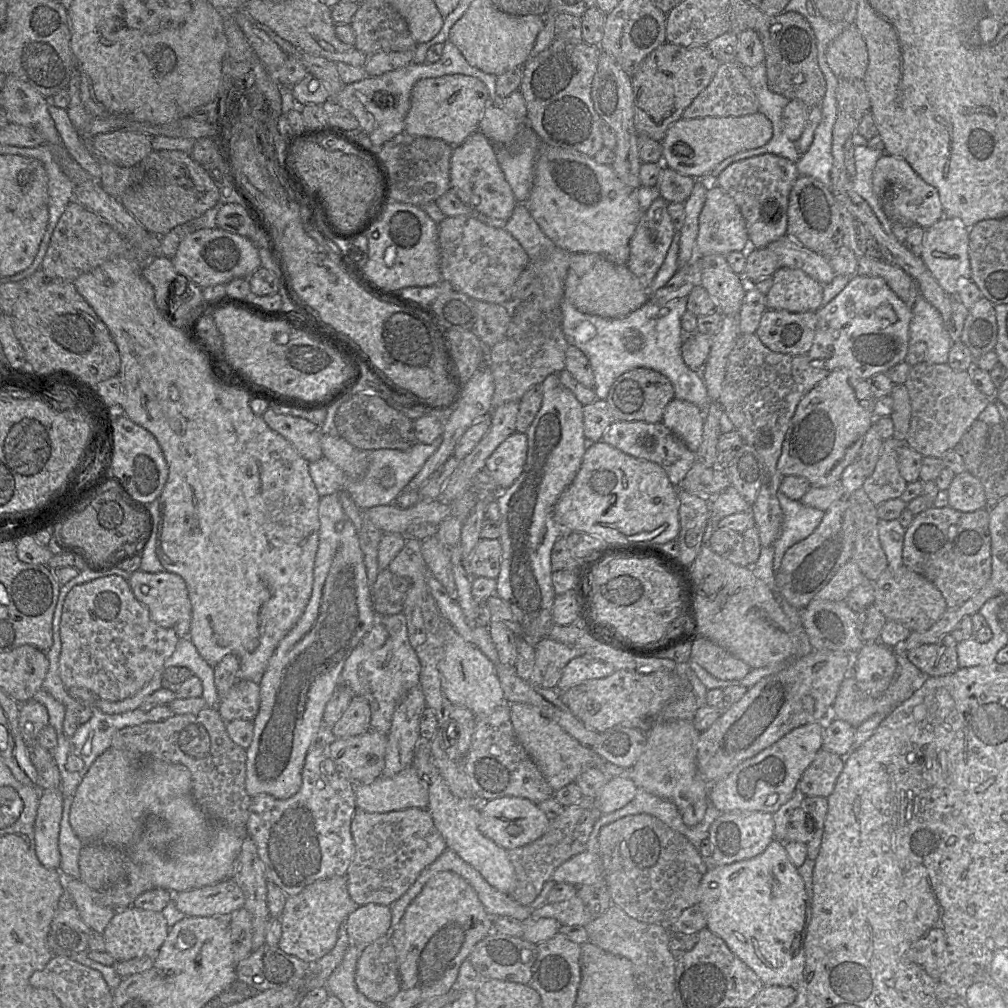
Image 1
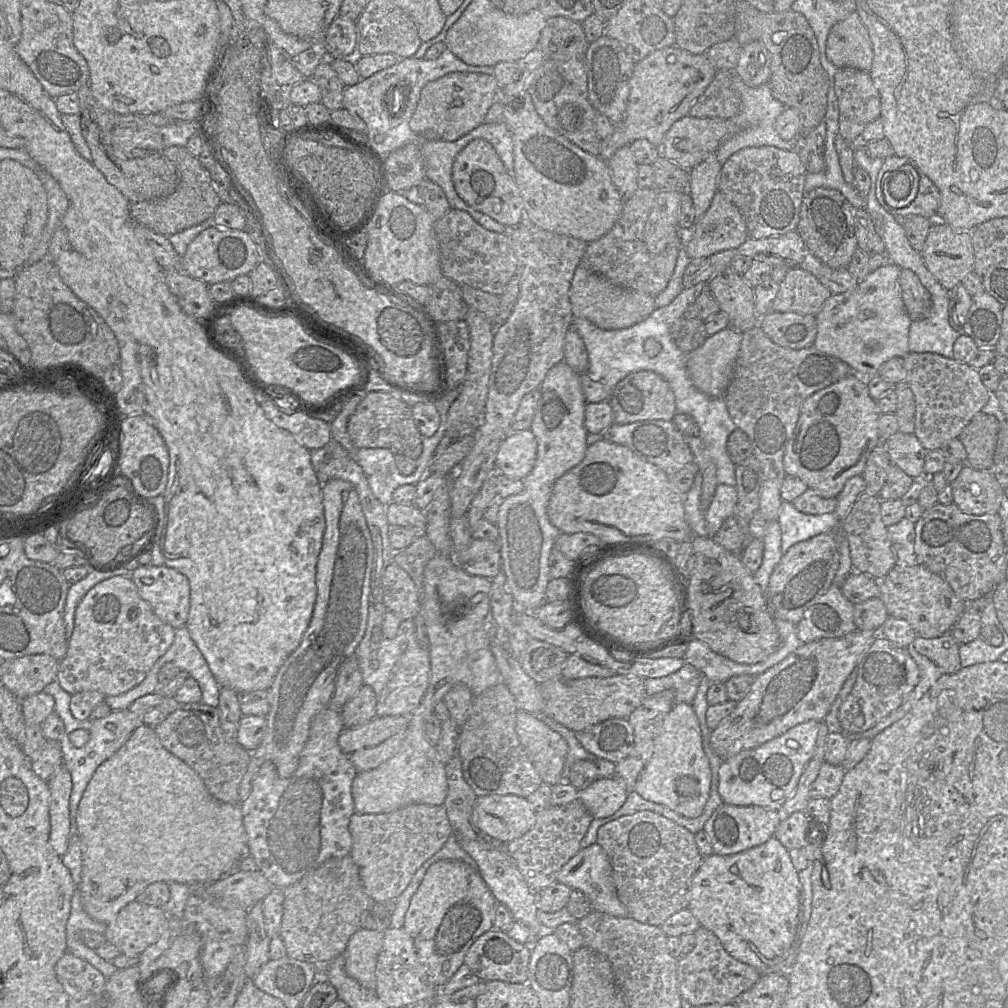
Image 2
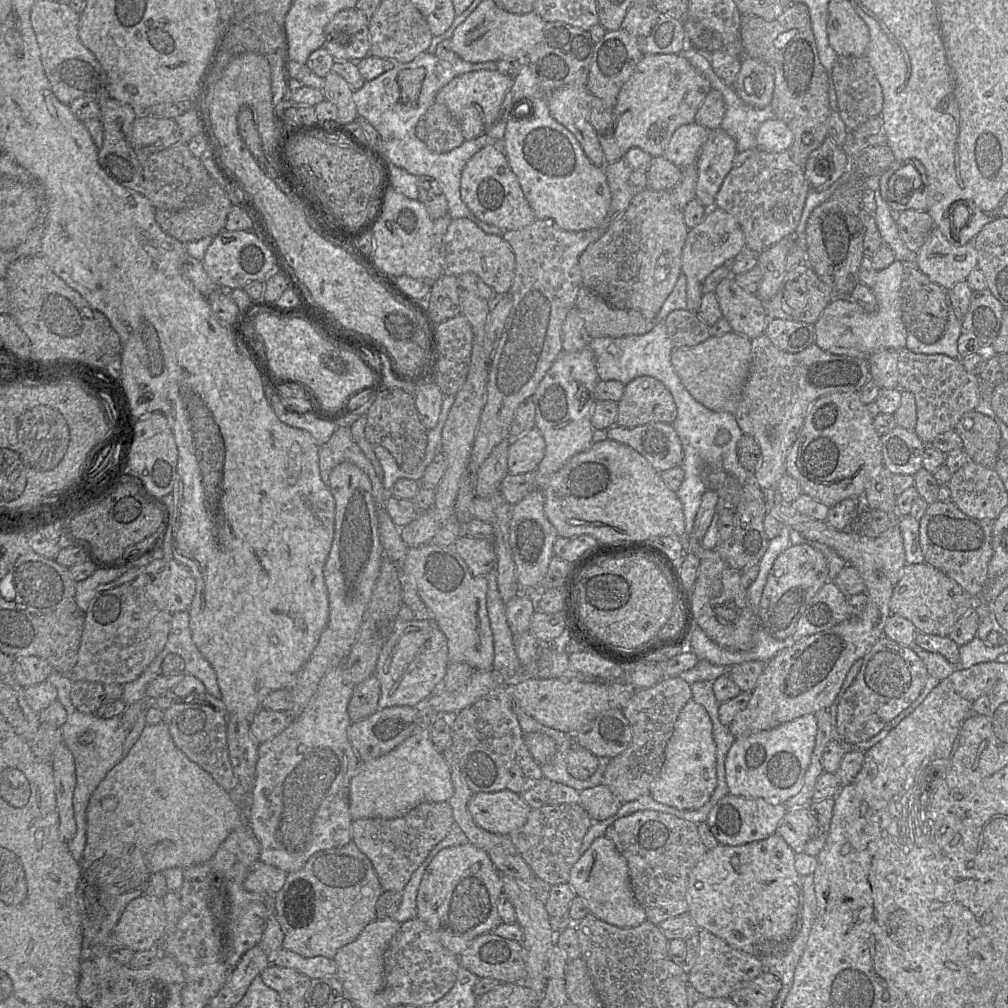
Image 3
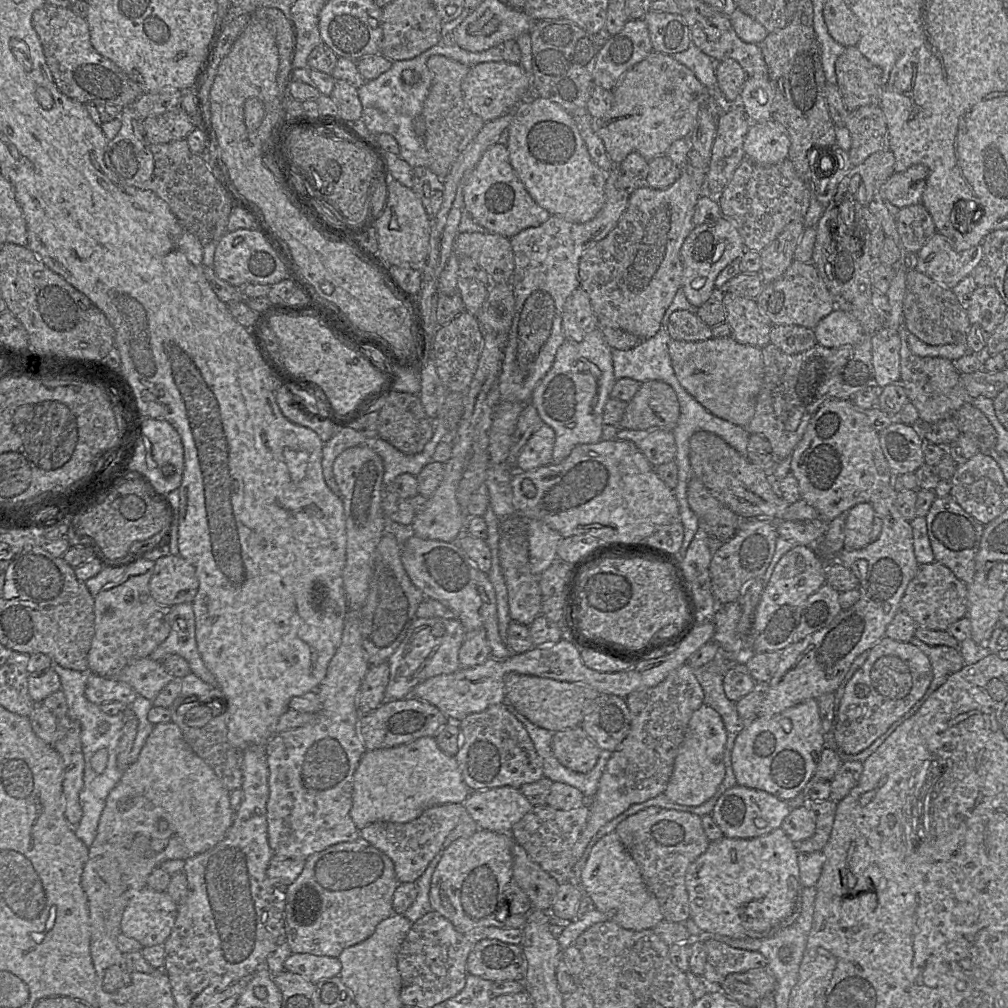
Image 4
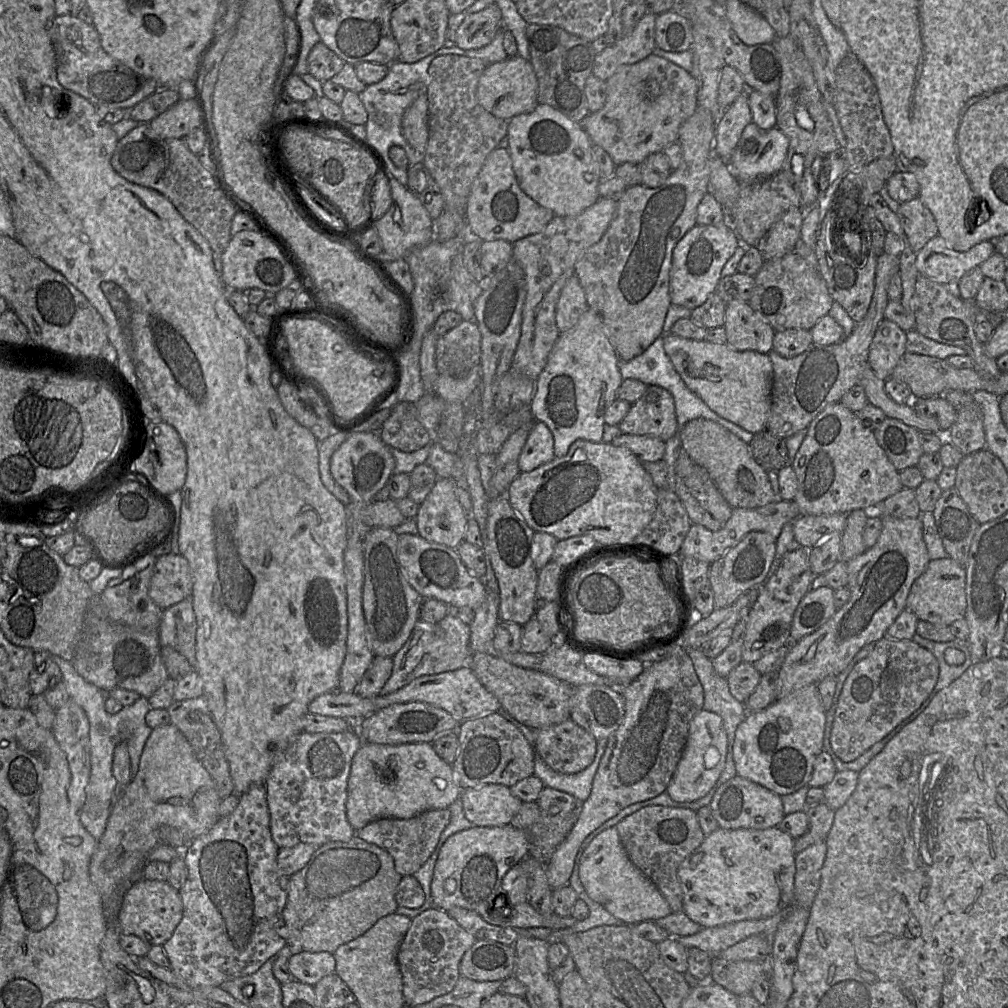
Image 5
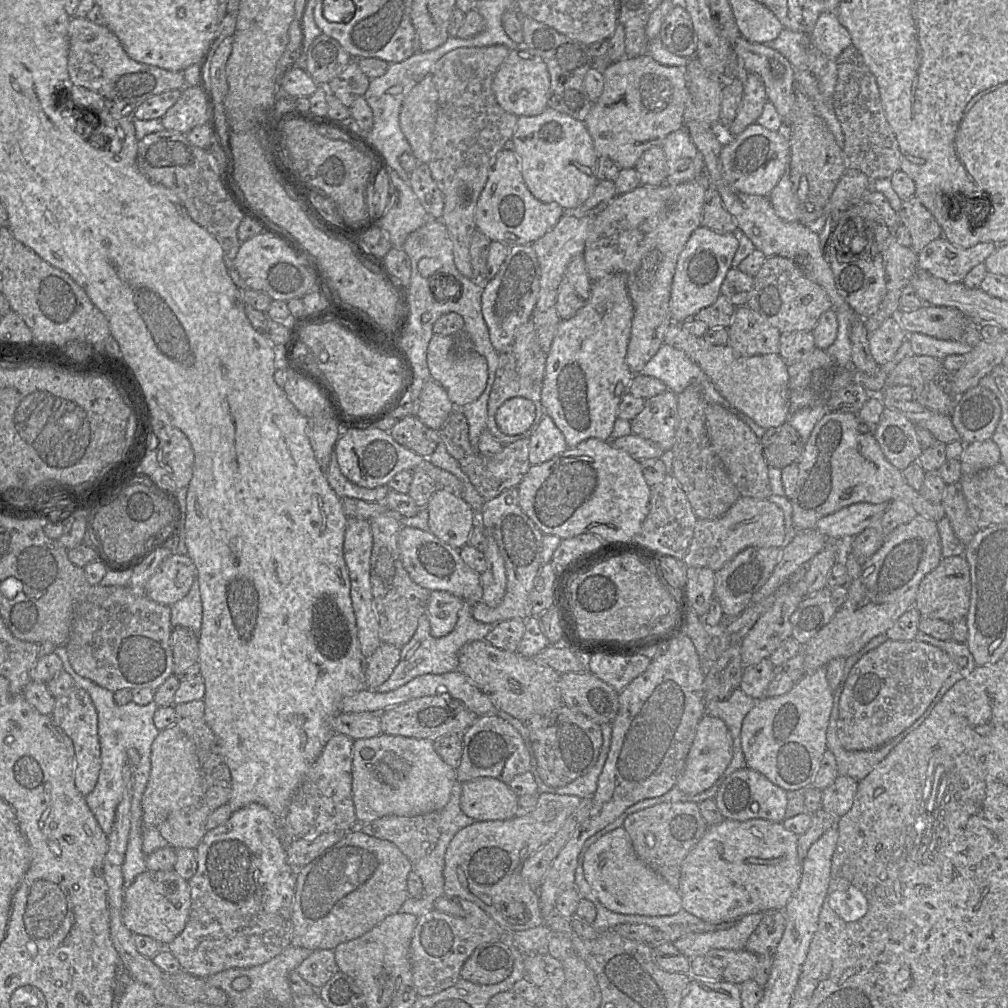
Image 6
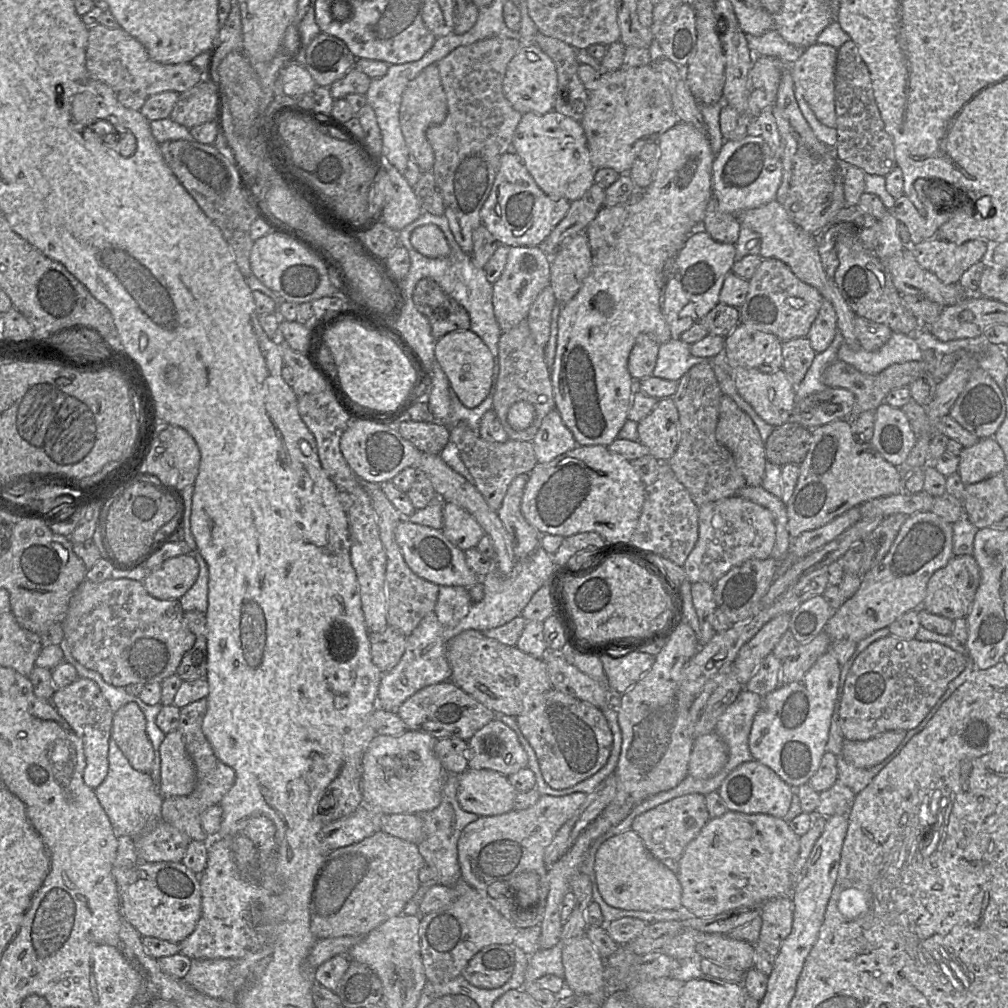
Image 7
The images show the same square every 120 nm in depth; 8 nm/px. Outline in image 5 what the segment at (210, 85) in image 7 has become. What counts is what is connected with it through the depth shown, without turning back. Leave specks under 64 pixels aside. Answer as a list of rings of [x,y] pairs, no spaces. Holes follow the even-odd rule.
[[[196,92],[194,93],[194,98],[192,99],[179,99],[173,106],[148,122],[148,126],[162,139],[184,139],[194,129],[204,127],[205,118],[203,118],[200,102]]]

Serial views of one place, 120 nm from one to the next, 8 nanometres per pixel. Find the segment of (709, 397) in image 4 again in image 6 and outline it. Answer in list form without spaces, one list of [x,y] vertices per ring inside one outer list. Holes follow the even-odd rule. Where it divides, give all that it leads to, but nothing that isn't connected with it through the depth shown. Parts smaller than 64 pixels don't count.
[[[672,322],[664,336],[664,344],[682,350],[712,381],[720,394],[737,410],[764,429],[775,428],[789,419],[788,365],[779,354],[738,355],[728,344],[713,345],[704,337],[694,336]]]

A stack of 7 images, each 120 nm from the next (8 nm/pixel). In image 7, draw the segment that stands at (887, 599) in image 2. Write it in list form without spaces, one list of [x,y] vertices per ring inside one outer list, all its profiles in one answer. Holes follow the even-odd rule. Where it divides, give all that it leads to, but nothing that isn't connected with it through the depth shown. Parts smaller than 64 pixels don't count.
[[[953,555],[928,579],[921,601],[922,610],[949,621],[964,618],[969,611],[979,584],[979,571],[972,555]]]

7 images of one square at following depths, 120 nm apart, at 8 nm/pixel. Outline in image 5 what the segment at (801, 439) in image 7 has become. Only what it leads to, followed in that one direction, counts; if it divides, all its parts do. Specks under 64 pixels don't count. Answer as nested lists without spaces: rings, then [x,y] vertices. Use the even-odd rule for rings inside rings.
[[[765,430],[754,434],[748,445],[754,459],[767,472],[778,471],[789,464],[786,439],[776,437]]]

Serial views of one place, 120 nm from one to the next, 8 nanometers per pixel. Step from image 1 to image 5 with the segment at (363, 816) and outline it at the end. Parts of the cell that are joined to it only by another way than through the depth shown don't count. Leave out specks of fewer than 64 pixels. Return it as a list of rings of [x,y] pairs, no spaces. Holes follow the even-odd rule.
[[[448,808],[435,809],[410,819],[378,819],[360,829],[356,835],[362,840],[386,850],[394,860],[396,872],[404,877],[413,875],[428,860],[449,820]]]

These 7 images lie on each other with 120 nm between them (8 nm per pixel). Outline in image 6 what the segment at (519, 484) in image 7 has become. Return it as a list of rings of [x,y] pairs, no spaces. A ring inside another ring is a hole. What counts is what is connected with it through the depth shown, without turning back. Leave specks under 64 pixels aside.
[[[517,486],[506,489],[495,498],[485,501],[477,515],[478,523],[486,531],[486,537],[491,536],[498,545],[505,563],[507,585],[506,592],[498,606],[490,607],[483,602],[477,602],[472,608],[472,615],[477,621],[488,624],[497,624],[510,619],[526,620],[531,616],[530,594],[543,566],[542,540],[544,534],[521,509]]]

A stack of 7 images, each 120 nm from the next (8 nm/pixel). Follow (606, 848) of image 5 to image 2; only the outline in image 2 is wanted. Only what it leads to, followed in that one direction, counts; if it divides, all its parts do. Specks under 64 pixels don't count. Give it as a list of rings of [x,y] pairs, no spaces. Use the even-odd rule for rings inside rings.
[[[596,842],[580,849],[557,873],[556,882],[581,891],[591,902],[592,909],[615,917],[628,917],[626,907],[617,897],[607,854]]]

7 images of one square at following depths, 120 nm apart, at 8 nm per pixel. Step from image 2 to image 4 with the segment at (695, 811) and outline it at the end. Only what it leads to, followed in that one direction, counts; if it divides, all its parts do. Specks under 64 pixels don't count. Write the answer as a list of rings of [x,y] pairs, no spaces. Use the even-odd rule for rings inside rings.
[[[703,703],[693,712],[688,722],[673,772],[663,794],[670,801],[684,806],[700,806],[710,799],[725,776],[725,743],[726,730],[721,716]]]

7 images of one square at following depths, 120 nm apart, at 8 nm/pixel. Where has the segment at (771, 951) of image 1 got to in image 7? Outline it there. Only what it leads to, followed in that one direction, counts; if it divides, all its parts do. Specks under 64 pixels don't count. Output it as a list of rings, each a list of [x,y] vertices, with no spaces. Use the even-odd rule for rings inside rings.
[[[727,810],[720,817],[710,818],[700,833],[686,846],[679,862],[679,869],[676,875],[682,888],[681,909],[688,917],[707,918],[740,907],[761,906],[777,897],[790,896],[792,892],[792,870],[799,853],[799,837],[782,818],[767,814],[745,814]]]

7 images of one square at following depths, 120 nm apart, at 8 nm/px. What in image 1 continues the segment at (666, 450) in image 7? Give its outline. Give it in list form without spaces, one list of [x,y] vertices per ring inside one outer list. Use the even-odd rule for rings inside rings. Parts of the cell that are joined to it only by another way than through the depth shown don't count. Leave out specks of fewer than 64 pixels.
[[[635,368],[624,372],[615,379],[605,399],[616,421],[661,422],[663,411],[674,399],[674,387],[671,381],[656,370]]]

